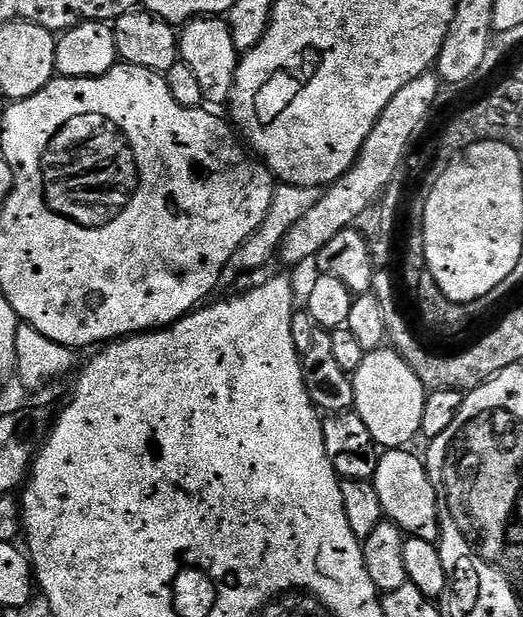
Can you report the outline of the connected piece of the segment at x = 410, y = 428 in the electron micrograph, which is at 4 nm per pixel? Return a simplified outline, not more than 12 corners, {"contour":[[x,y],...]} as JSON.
{"contour":[[383,346],[352,374],[372,438],[402,450],[422,430],[426,387]]}

